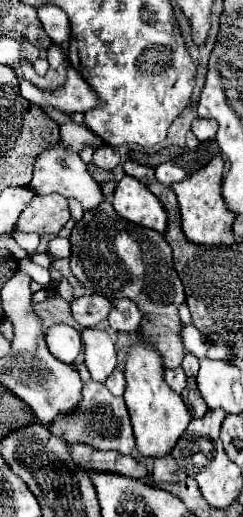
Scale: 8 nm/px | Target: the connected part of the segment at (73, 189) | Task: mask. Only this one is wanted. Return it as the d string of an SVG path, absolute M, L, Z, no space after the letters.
M58 143L56 147L44 151L36 165L34 165L34 177L32 177L32 183L30 183L30 189L34 193L40 193L40 195L48 195L48 193L60 193L68 199L76 199L80 201L82 209L84 211L90 211L94 207L98 207L102 201L104 201L104 195L102 195L102 189L100 189L100 183L96 183L92 179L92 175L88 173L88 167L82 163L80 155L76 153L68 153L62 143Z

